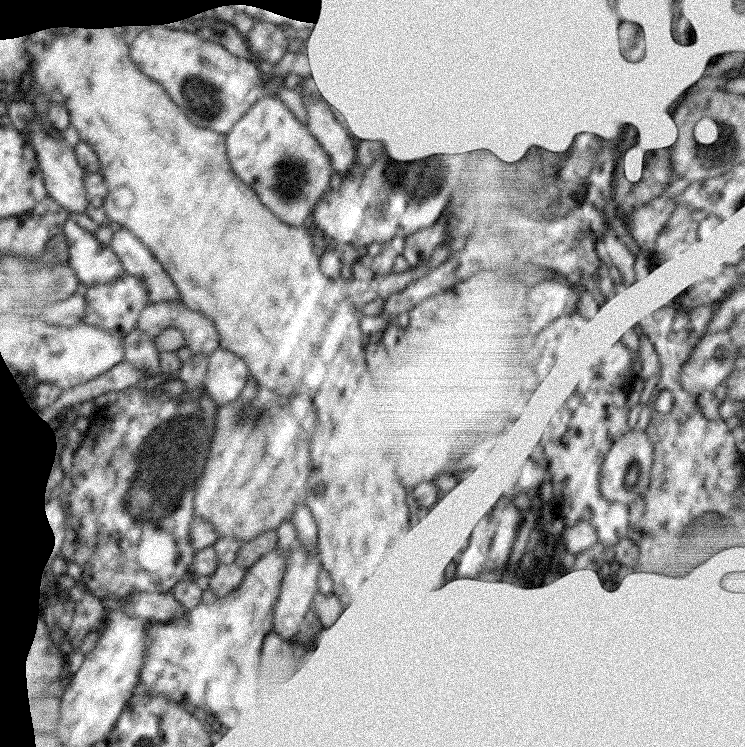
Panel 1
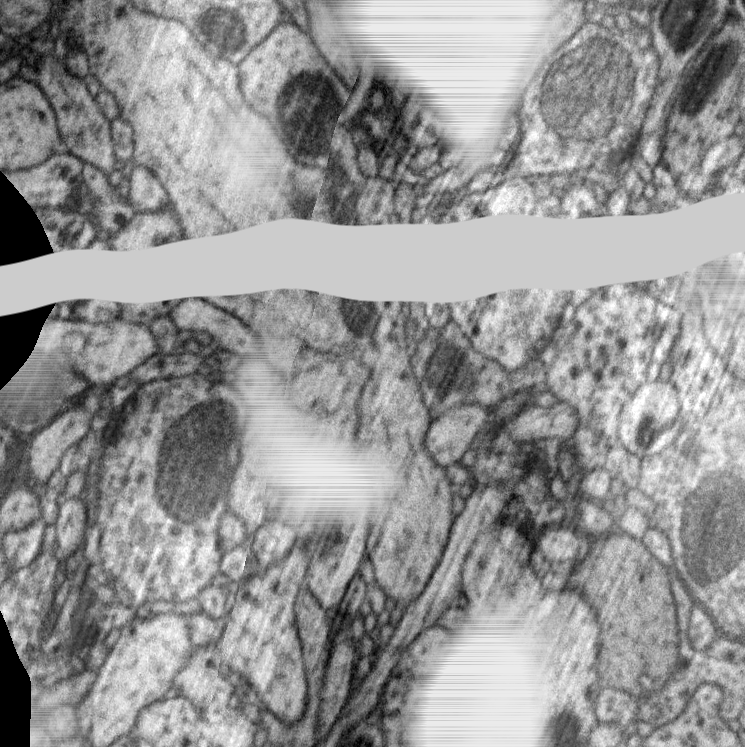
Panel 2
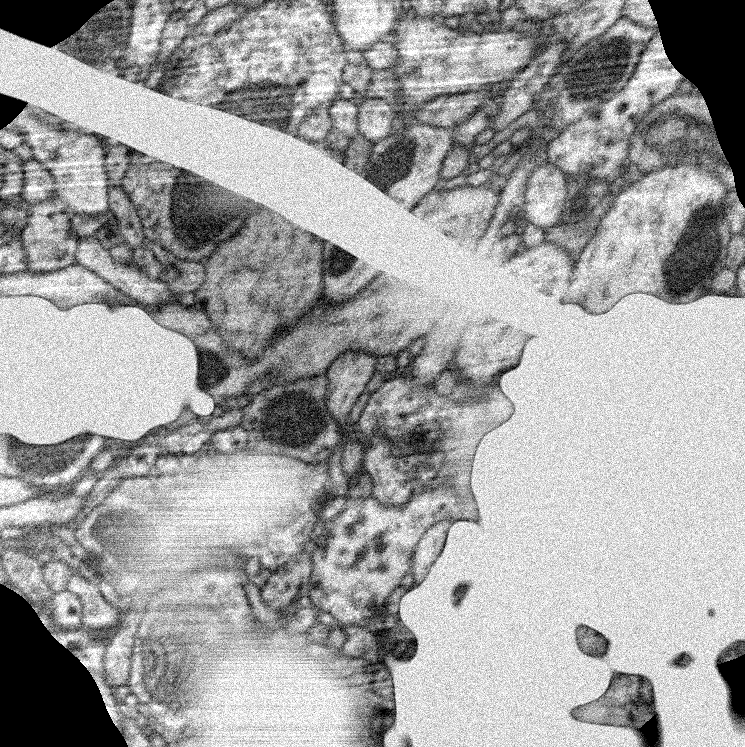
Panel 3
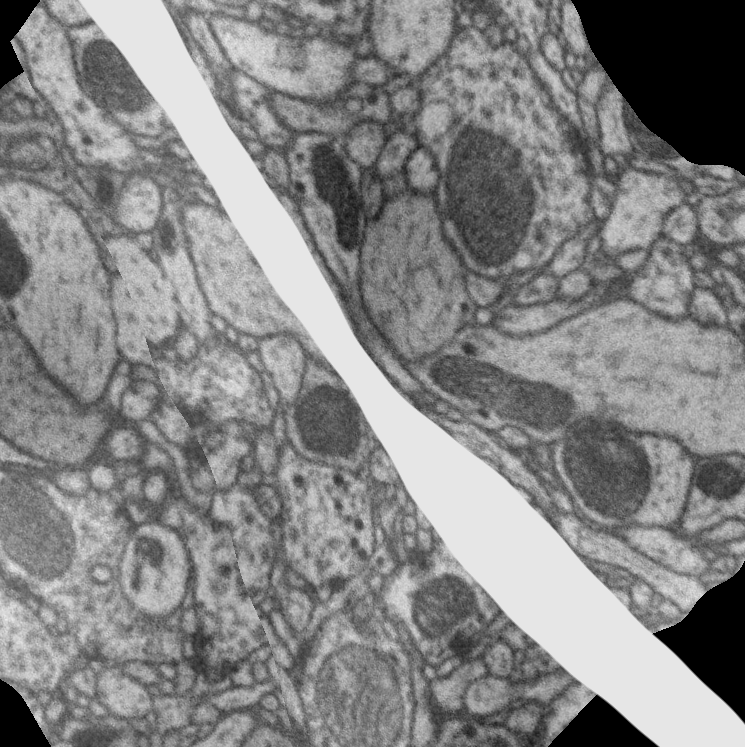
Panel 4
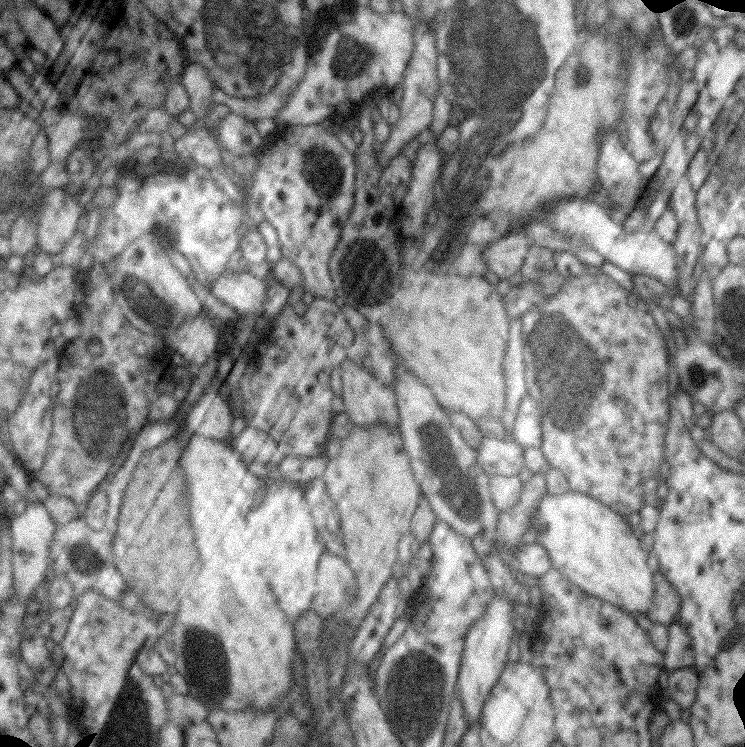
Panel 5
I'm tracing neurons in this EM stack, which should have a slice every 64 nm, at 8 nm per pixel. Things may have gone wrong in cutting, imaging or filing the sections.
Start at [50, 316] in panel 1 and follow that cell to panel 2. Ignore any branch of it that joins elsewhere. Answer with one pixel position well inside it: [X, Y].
[104, 308]

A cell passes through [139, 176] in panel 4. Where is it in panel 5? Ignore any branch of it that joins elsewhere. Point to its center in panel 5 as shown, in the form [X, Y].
[335, 584]

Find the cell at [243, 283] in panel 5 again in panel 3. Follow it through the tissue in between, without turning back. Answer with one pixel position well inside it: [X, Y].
[393, 488]

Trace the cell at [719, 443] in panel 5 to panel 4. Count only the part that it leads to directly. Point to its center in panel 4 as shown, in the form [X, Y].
[571, 30]

